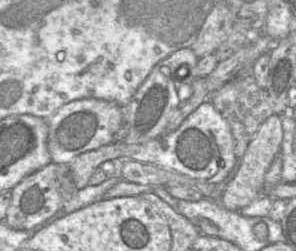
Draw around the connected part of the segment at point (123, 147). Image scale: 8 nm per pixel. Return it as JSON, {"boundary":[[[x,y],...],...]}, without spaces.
{"boundary":[[[211,101],[203,102],[172,132],[142,143],[129,144],[124,140],[112,142],[96,150],[77,155],[67,165],[76,188],[79,190],[89,185],[90,177],[95,169],[103,162],[113,159],[131,159],[149,163],[193,179],[215,184],[227,177],[237,161],[230,125]]]}

